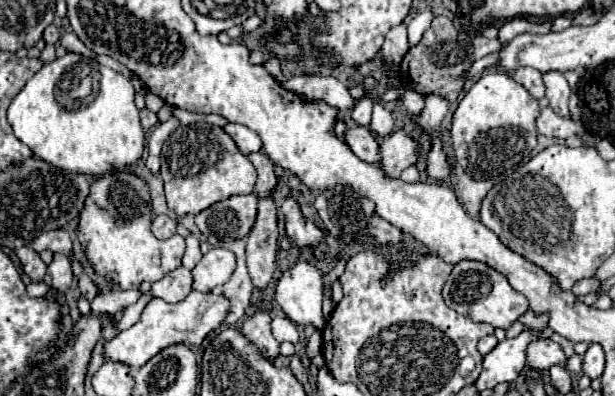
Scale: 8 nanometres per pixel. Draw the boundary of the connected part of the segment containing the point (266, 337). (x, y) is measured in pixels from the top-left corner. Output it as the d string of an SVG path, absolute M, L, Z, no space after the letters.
M259 308L243 322L243 336L259 346L259 350L267 356L267 360L273 360L279 356L279 342L271 334L271 316L267 310Z

